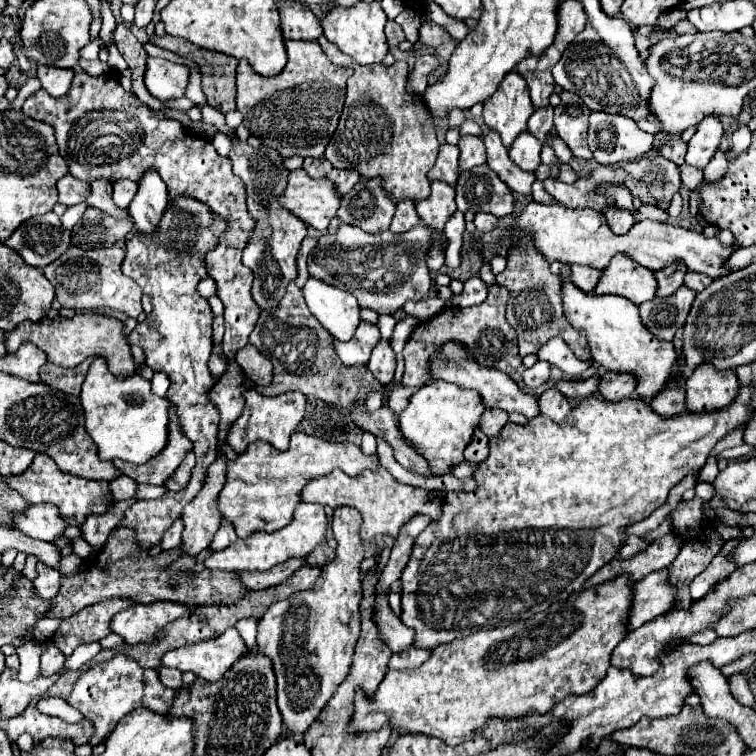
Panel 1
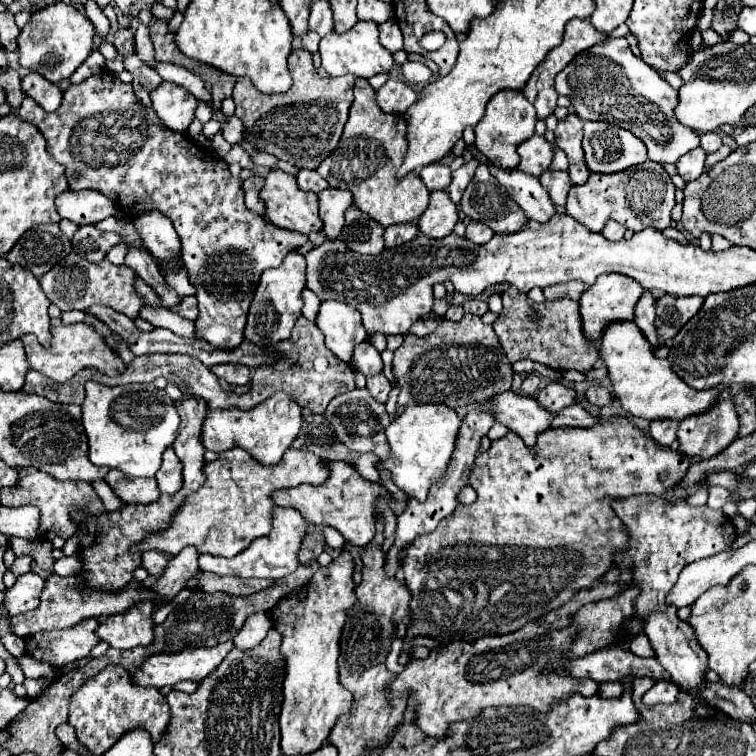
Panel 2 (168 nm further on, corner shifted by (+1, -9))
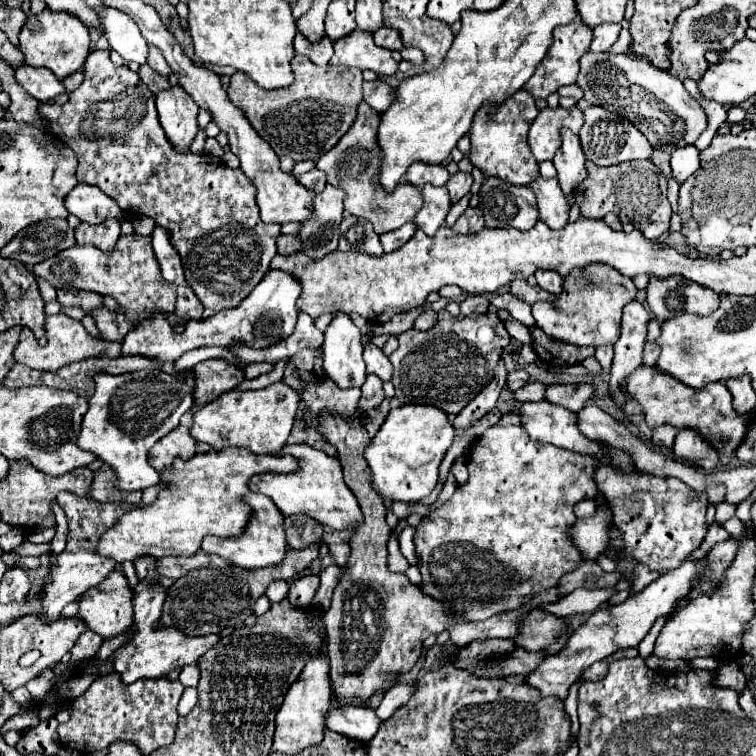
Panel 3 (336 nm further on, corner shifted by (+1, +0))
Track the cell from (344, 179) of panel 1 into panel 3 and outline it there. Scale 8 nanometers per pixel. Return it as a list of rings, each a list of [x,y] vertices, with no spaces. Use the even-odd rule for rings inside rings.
[[[326,184],[324,192],[316,194],[314,214],[302,224],[298,236],[302,238],[302,252],[310,258],[322,258],[338,248],[340,222],[344,212],[344,192]]]

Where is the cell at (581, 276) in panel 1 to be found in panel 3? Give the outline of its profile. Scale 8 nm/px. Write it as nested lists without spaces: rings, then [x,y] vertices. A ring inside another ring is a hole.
[[[538,270],[536,274],[536,282],[540,288],[552,292],[552,294],[560,294],[562,292],[562,276],[558,276],[558,272],[554,270]]]

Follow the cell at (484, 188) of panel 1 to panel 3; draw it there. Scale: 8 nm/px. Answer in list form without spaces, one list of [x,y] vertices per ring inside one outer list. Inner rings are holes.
[[[484,174],[478,194],[478,208],[482,210],[488,228],[530,230],[538,220],[536,200],[530,188],[518,188],[498,180],[498,176]]]

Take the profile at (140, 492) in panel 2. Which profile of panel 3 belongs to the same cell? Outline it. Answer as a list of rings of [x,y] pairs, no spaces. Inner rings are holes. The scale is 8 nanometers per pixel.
[[[104,464],[96,474],[94,474],[94,484],[92,490],[88,494],[90,498],[98,500],[98,502],[128,502],[128,504],[138,504],[142,500],[142,492],[126,492],[120,490],[116,486],[116,476],[114,470],[108,468],[108,464]]]

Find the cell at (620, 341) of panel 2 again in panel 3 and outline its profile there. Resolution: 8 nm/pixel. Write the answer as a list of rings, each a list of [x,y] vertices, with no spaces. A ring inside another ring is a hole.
[[[638,366],[626,378],[626,392],[642,406],[646,424],[650,428],[660,424],[672,424],[676,428],[696,428],[720,454],[720,462],[726,466],[746,434],[746,424],[754,414],[740,416],[732,408],[732,394],[722,382],[708,384],[702,390],[690,388],[670,374],[662,372],[658,366]]]

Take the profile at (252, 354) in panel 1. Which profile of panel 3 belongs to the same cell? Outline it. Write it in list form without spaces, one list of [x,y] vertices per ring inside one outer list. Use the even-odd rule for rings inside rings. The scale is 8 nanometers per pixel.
[[[222,358],[196,364],[194,374],[196,374],[194,400],[200,406],[212,402],[214,398],[222,396],[228,390],[234,390],[244,380],[244,370],[234,364],[228,364]]]

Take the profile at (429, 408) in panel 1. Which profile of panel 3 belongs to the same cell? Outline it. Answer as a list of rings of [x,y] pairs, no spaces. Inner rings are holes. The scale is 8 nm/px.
[[[406,404],[390,410],[386,422],[366,448],[366,462],[372,468],[372,484],[380,496],[400,502],[418,502],[438,484],[440,462],[454,440],[454,428],[444,412],[430,406]]]

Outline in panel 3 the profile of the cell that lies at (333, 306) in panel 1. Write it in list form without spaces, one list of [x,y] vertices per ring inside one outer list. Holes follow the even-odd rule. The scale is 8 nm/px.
[[[334,310],[334,318],[324,332],[326,378],[334,380],[340,388],[362,386],[366,380],[362,350],[358,326],[348,314]]]

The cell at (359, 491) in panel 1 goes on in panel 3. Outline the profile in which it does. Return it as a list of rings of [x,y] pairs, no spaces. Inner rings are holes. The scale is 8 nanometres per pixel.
[[[306,444],[284,446],[278,454],[296,456],[300,460],[300,470],[292,472],[292,474],[252,476],[252,480],[250,480],[252,492],[272,498],[284,516],[306,514],[306,516],[314,518],[316,522],[330,526],[334,530],[348,530],[348,528],[354,528],[354,524],[362,522],[362,510],[358,506],[354,492],[350,492],[350,488],[344,482],[342,464],[338,464],[338,458],[332,458],[326,452],[306,446]]]

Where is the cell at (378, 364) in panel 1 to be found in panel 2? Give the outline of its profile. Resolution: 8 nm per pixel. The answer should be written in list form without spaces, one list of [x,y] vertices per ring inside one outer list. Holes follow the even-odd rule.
[[[378,373],[378,375],[372,375],[372,377],[368,377],[368,391],[370,391],[370,395],[378,401],[378,403],[386,403],[386,399],[388,399],[388,393],[390,393],[390,383],[388,383],[388,379],[384,377],[384,373]]]

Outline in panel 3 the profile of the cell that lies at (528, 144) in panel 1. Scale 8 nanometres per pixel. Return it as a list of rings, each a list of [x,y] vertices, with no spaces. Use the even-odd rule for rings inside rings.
[[[546,108],[536,116],[534,124],[530,126],[528,146],[538,162],[554,158],[556,150],[560,148],[558,130],[562,126],[576,128],[576,108],[572,108],[572,110]]]

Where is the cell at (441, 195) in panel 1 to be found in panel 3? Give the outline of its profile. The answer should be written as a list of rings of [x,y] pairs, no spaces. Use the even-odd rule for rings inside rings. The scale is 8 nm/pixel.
[[[426,184],[422,188],[422,194],[424,194],[424,206],[416,214],[414,222],[428,236],[434,236],[434,232],[444,224],[450,208],[452,208],[450,196],[446,192],[446,186],[436,188],[436,186],[430,186],[430,184]]]

